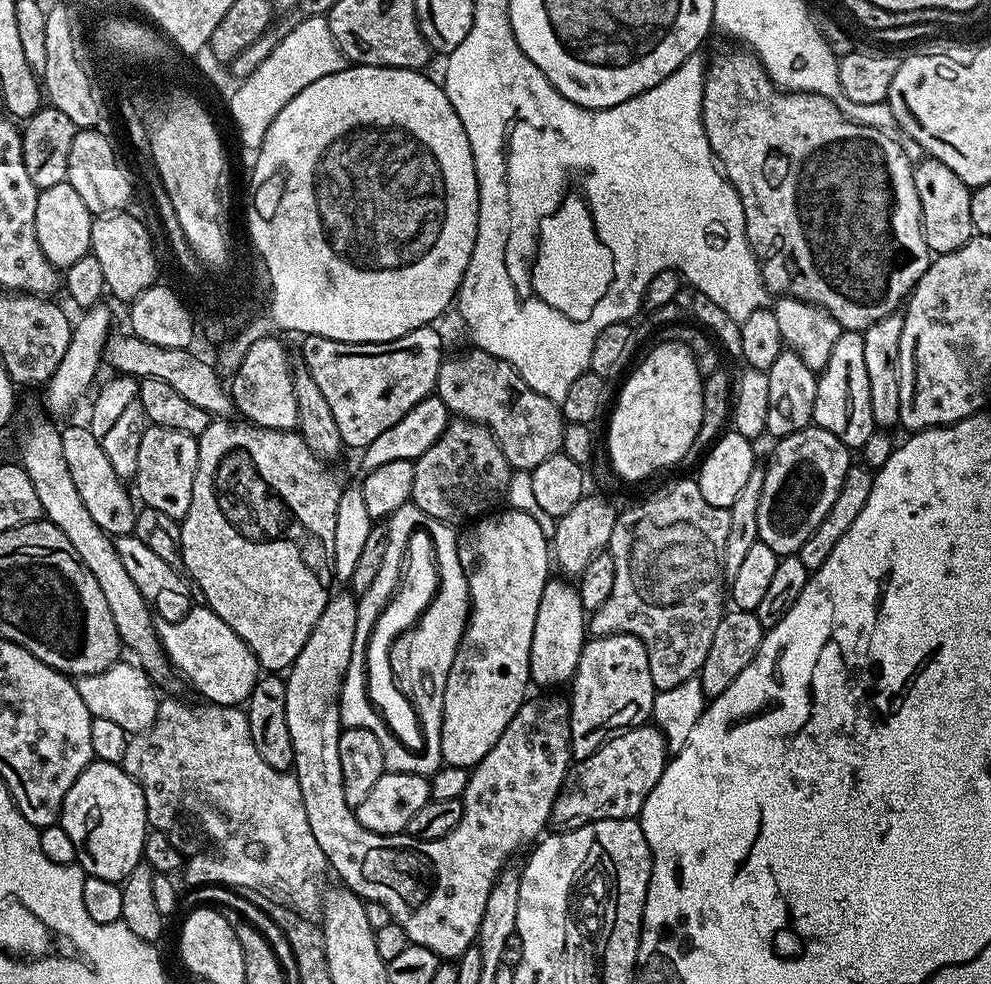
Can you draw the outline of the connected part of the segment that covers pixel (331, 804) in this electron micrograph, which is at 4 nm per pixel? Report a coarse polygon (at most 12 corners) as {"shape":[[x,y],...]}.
{"shape":[[329,599],[284,680],[306,822],[339,883],[459,958],[549,827],[570,704],[525,699],[462,818],[374,834],[342,790],[358,600]]}

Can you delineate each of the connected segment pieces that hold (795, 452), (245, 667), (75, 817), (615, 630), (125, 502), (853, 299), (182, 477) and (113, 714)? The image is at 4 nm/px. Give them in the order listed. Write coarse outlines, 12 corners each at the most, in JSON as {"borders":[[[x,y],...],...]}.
{"borders":[[[830,430],[775,441],[759,543],[799,553],[850,463]],[[206,606],[161,623],[168,662],[210,704],[240,706],[262,669]],[[93,759],[58,823],[87,875],[122,882],[150,831],[142,790]],[[695,479],[617,515],[593,637],[693,679],[726,611],[728,509]],[[61,431],[66,466],[90,518],[133,535],[133,493],[92,431]],[[751,51],[704,129],[772,294],[844,330],[934,256],[914,160]],[[145,427],[134,492],[183,520],[199,445],[182,430]],[[135,662],[75,677],[86,710],[144,732],[157,685]]]}

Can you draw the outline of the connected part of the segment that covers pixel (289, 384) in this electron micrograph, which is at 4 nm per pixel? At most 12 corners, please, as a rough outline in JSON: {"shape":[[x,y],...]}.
{"shape":[[282,340],[250,346],[231,373],[235,411],[258,428],[298,422]]}

